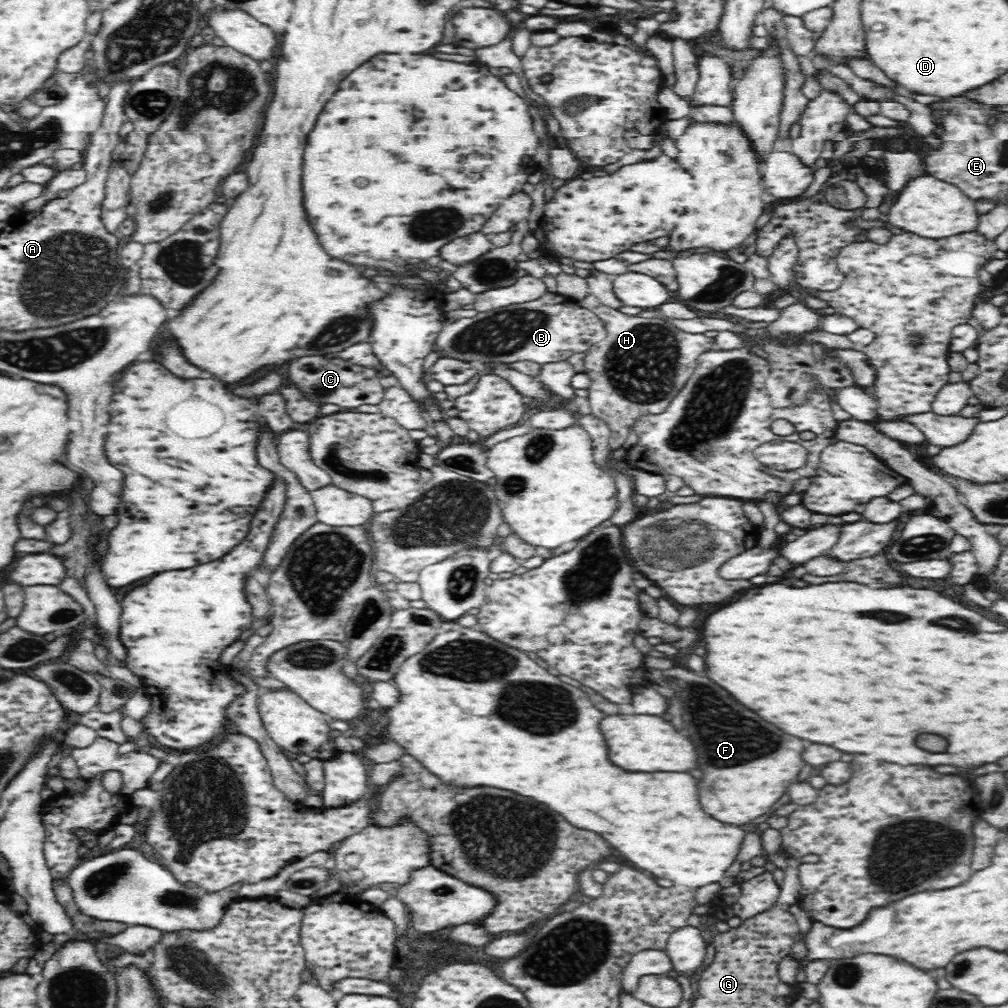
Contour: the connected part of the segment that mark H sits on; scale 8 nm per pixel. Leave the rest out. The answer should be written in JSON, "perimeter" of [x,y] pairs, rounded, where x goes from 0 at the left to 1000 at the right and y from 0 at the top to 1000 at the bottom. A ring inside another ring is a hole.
{"perimeter":[[[586,293],[574,302],[591,312],[601,328],[599,336],[583,345],[579,353],[579,370],[585,376],[585,411],[604,425],[607,430],[604,445],[611,446],[620,439],[623,427],[634,413],[659,409],[667,393],[671,393],[671,387],[675,387],[689,369],[693,354],[709,346],[709,335],[677,329],[661,317],[623,313],[597,304]],[[659,345],[661,351],[655,351]]]}

